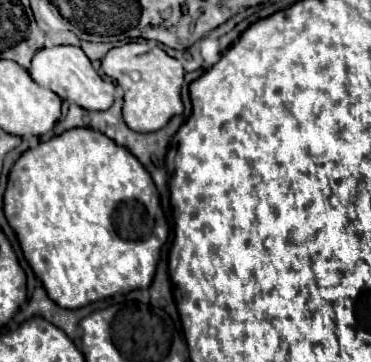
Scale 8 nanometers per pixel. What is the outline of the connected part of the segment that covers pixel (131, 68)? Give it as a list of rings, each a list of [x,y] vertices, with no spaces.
[[[131,42],[107,52],[101,60],[101,68],[111,76],[125,92],[123,120],[135,132],[155,132],[161,130],[173,116],[183,114],[181,86],[183,86],[183,66],[179,60],[165,54],[161,48],[151,48],[145,52],[143,44]]]

